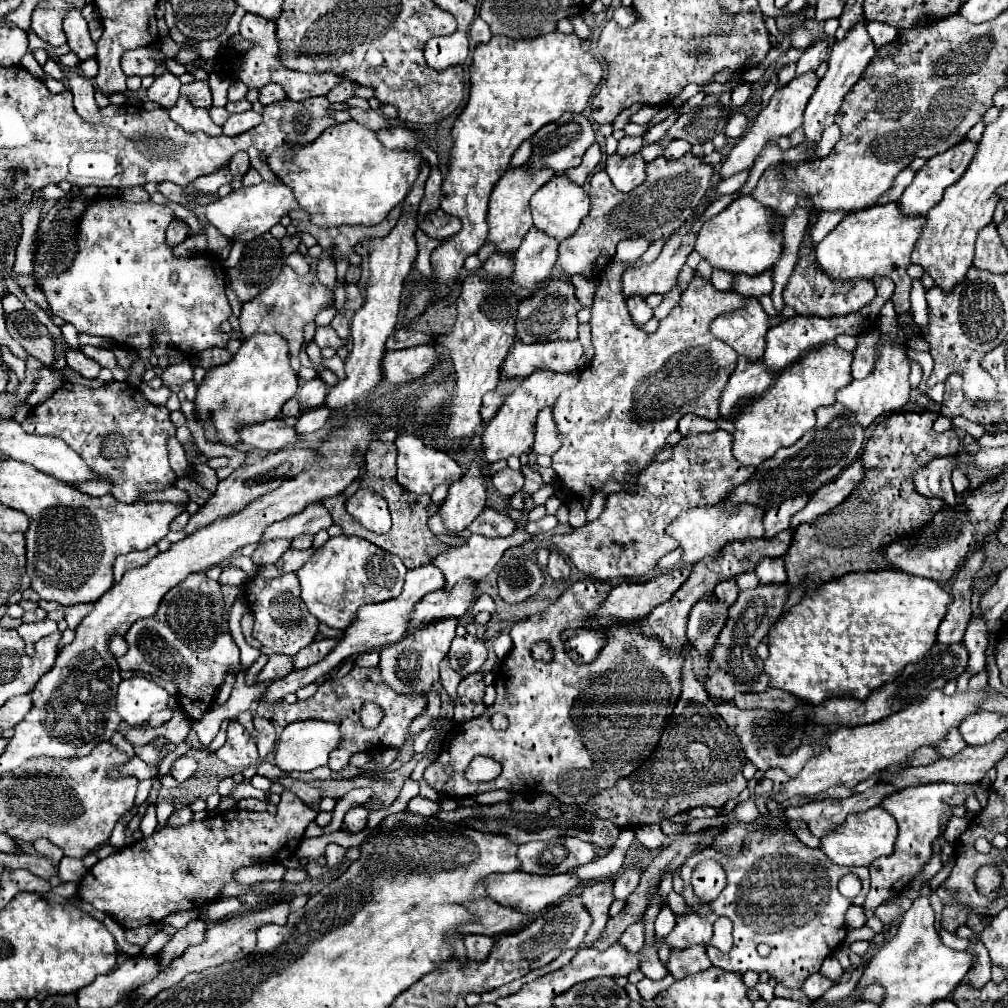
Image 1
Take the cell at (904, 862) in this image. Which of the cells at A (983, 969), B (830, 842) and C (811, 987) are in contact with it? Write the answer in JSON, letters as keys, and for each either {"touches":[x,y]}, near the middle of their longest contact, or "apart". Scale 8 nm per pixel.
{"A":"apart","B":{"touches":[895,840]},"C":"apart"}

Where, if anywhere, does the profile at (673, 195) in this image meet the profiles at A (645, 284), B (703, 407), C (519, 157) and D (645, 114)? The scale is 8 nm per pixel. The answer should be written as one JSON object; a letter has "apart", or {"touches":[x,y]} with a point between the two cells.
{"A":{"touches":[678,230]},"B":{"touches":[604,269]},"C":"apart","D":"apart"}

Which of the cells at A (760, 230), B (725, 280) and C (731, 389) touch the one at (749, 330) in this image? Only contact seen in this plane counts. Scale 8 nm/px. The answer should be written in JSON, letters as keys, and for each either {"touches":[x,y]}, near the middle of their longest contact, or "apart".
{"A":"apart","B":"apart","C":{"touches":[749,360]}}

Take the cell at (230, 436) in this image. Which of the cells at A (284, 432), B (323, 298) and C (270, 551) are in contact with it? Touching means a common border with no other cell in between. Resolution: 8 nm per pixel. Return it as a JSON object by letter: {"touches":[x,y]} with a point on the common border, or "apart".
{"A":{"touches":[253,423]},"B":{"touches":[277,333]},"C":"apart"}

